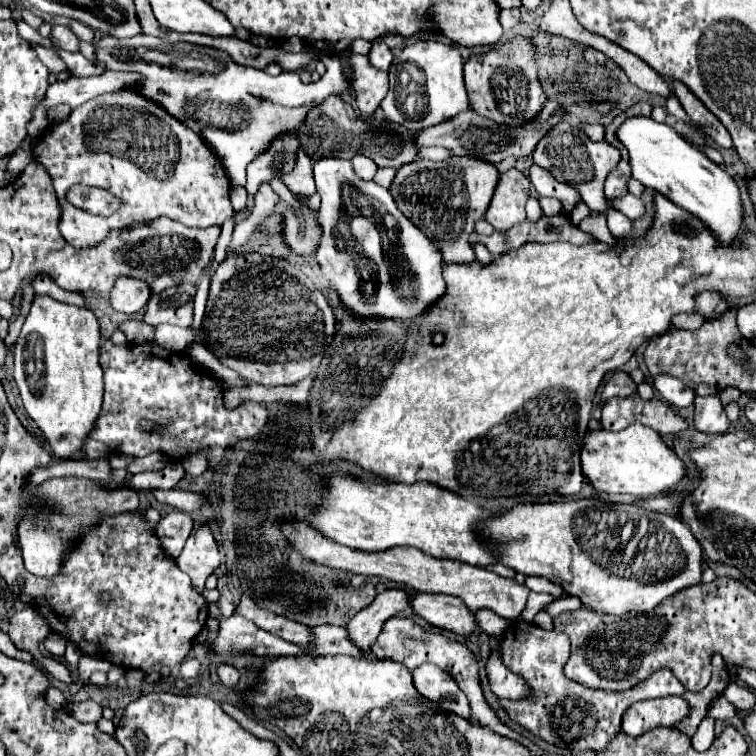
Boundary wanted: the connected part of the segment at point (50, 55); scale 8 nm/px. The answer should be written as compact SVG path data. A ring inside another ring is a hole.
M34 44L34 48L36 48L36 52L38 52L40 60L42 60L42 62L46 62L46 66L50 68L50 72L52 72L52 74L66 72L68 76L72 76L72 74L70 74L70 70L68 70L68 66L64 64L64 60L62 60L54 50L48 50L48 48L38 46L38 44Z

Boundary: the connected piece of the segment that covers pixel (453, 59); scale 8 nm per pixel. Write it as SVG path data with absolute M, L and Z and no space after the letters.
M426 40L426 42L416 42L410 44L406 48L402 48L396 56L394 62L388 70L390 76L390 90L386 94L386 98L382 100L382 112L384 116L398 124L404 126L408 130L424 130L428 126L446 122L448 118L456 116L458 112L470 110L470 102L468 102L468 94L466 94L466 86L464 86L464 74L462 74L462 56L460 50L444 40Z

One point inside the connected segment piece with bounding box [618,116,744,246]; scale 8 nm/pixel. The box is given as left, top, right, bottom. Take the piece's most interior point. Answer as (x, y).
(661, 159)

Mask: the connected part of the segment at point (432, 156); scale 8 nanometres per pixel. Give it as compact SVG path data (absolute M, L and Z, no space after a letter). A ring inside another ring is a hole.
M420 148L418 150L418 158L426 158L426 160L446 160L450 156L452 152L446 152L444 148Z

